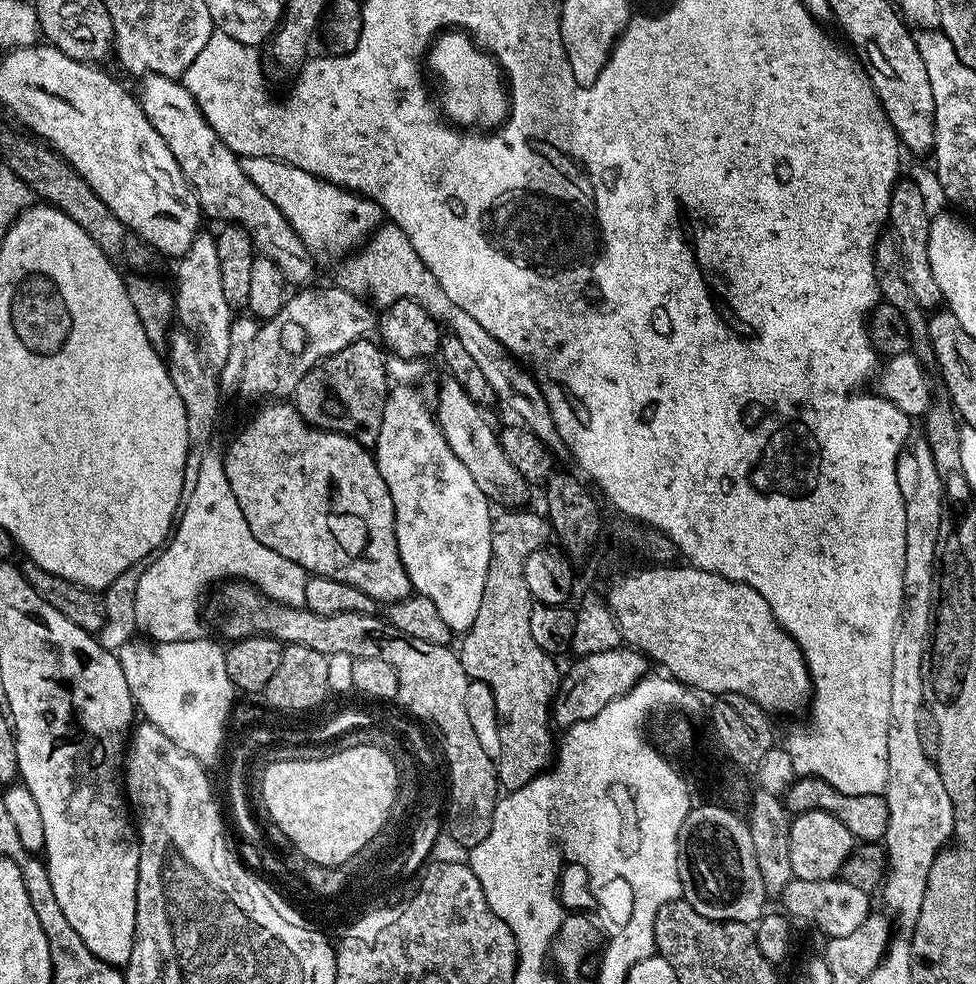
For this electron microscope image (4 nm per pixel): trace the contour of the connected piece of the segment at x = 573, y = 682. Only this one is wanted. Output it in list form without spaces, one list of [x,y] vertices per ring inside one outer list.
[[[621,646],[614,650],[602,650],[602,654],[581,656],[573,659],[573,661],[573,664],[568,668],[568,672],[566,668],[566,671],[561,675],[560,685],[556,688],[556,696],[552,699],[552,723],[560,730],[573,728],[578,722],[592,720],[602,709],[610,706],[610,702],[614,702],[614,698],[622,698],[622,694],[626,694],[650,672],[648,657],[627,646]]]

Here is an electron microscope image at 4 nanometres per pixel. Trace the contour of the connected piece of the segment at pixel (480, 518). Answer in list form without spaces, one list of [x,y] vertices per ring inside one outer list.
[[[397,383],[389,391],[374,455],[394,502],[398,554],[412,587],[434,602],[453,634],[463,634],[474,626],[486,590],[494,508],[450,450],[429,401],[424,401],[418,388]]]

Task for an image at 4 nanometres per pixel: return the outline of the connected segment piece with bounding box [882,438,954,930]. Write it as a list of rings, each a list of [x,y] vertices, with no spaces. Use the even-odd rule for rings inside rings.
[[[923,438],[909,439],[904,446],[900,461],[896,464],[898,486],[906,506],[906,562],[904,563],[904,606],[900,610],[900,625],[894,634],[894,658],[890,662],[890,730],[886,734],[886,762],[888,763],[888,787],[886,797],[889,806],[889,825],[882,841],[887,853],[887,873],[882,885],[884,904],[894,917],[895,923],[906,930],[915,928],[922,898],[926,894],[926,880],[934,858],[951,841],[954,830],[954,806],[946,786],[942,786],[942,774],[936,769],[935,759],[926,756],[918,735],[918,716],[925,711],[924,660],[932,642],[932,613],[936,602],[936,551],[938,530],[942,530],[942,518],[946,511],[944,483],[938,474],[934,454],[930,454],[928,441]]]

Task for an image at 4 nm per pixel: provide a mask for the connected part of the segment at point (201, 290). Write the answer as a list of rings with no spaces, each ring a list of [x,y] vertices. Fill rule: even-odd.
[[[211,231],[196,232],[191,244],[176,261],[176,284],[174,283],[174,316],[182,323],[183,331],[189,332],[204,355],[204,363],[219,370],[230,351],[230,328],[234,309],[226,302],[222,290],[222,269],[218,267],[216,237]]]

